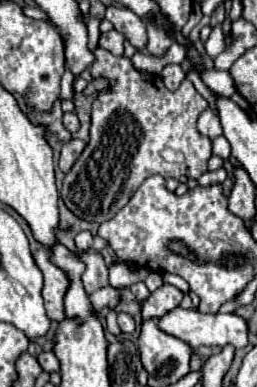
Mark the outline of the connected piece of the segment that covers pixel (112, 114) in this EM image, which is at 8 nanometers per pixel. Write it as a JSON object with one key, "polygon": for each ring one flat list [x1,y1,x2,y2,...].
{"polygon":[[95,50,95,66,91,66,95,80,109,80,109,88,99,92,93,102,91,116,91,140,83,154,77,158,73,168,65,174,61,198,65,206,81,220,105,222,111,220,133,196,139,184,151,176,161,174,163,178,199,178,207,170,207,160,212,156,212,141,197,132,197,118,207,108,207,100,195,90,195,86,185,78,175,92,169,92,159,74,147,74,133,68,131,60,113,56,107,50]]}

